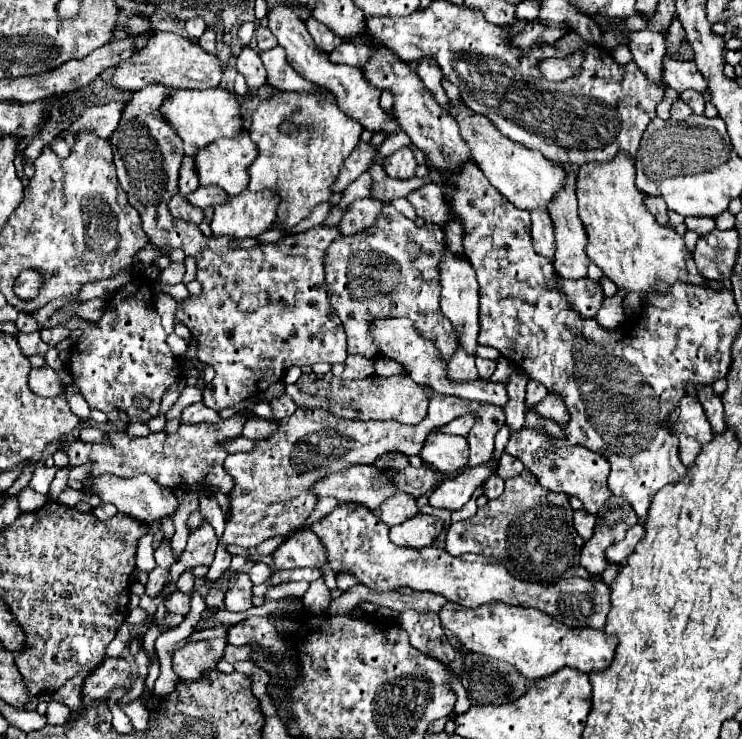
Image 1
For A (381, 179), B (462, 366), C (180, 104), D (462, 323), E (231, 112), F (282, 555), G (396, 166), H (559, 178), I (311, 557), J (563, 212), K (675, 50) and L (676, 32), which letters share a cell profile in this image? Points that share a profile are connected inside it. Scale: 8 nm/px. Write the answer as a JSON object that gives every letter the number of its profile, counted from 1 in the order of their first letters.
{"A":1,"B":2,"C":3,"D":4,"E":3,"F":5,"G":6,"H":7,"I":5,"J":8,"K":9,"L":9}

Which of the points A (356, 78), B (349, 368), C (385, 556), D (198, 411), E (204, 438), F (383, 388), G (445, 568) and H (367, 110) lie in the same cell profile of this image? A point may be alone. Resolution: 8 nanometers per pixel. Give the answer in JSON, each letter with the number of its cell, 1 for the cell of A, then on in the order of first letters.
{"A":1,"B":2,"C":3,"D":4,"E":5,"F":6,"G":3,"H":1}

